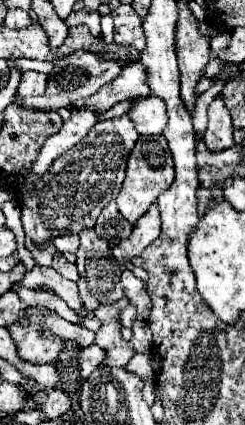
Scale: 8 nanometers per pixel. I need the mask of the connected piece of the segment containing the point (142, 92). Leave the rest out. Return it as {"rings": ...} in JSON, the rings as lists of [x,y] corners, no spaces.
{"rings":[[[135,62],[135,64],[125,64],[121,74],[105,84],[95,96],[91,96],[91,100],[79,100],[79,104],[75,106],[81,106],[81,108],[99,108],[99,112],[105,112],[109,108],[113,108],[115,104],[123,102],[123,100],[129,100],[129,98],[135,98],[135,96],[149,96],[149,86],[147,86],[147,72],[145,72],[145,66],[141,62]]]}

